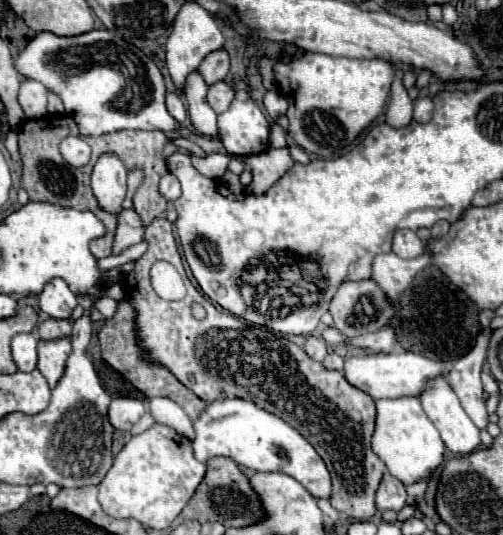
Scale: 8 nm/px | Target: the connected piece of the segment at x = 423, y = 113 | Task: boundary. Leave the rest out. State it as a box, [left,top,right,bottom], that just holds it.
[414,98,432,122]

